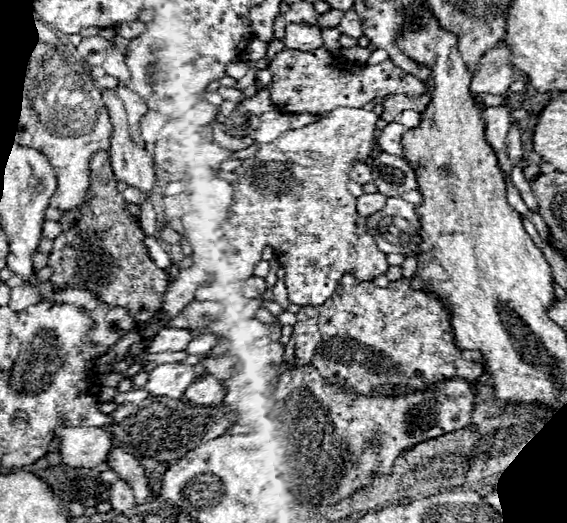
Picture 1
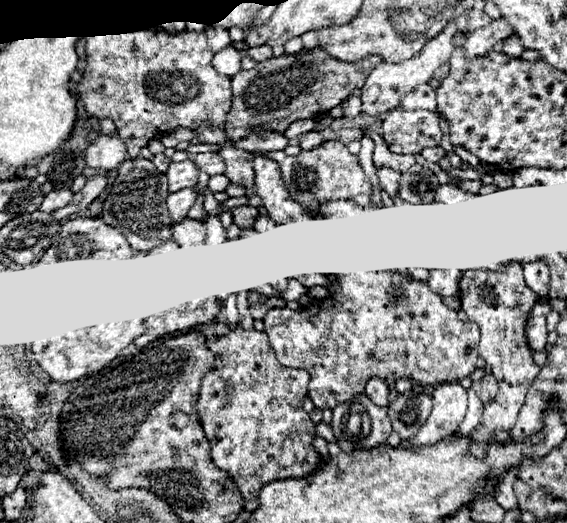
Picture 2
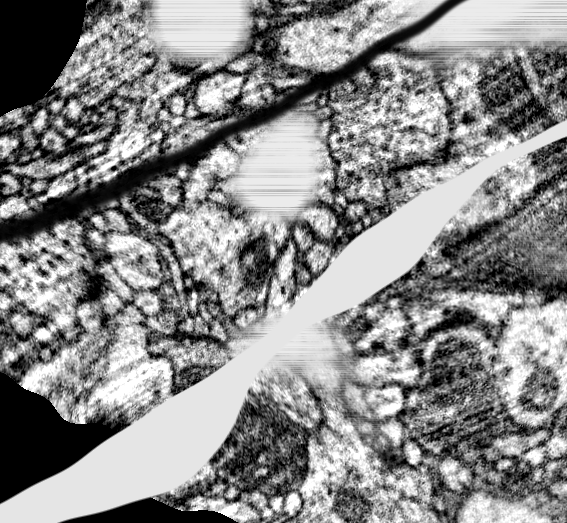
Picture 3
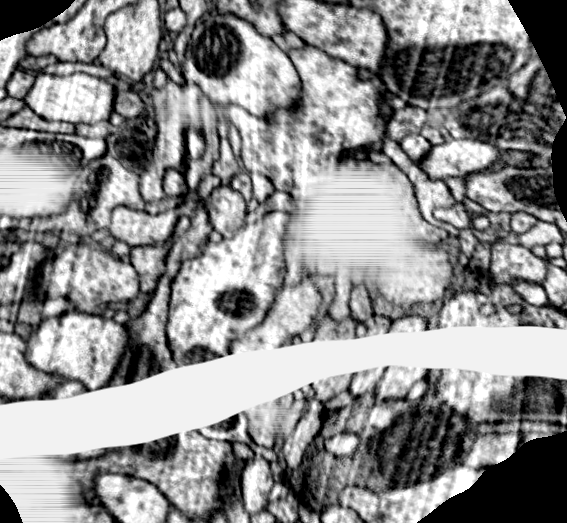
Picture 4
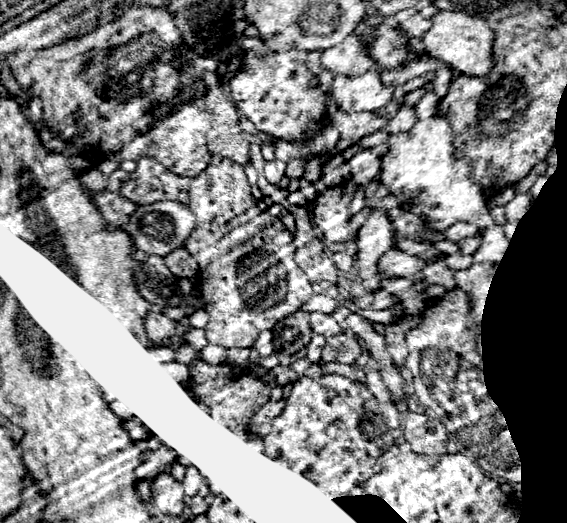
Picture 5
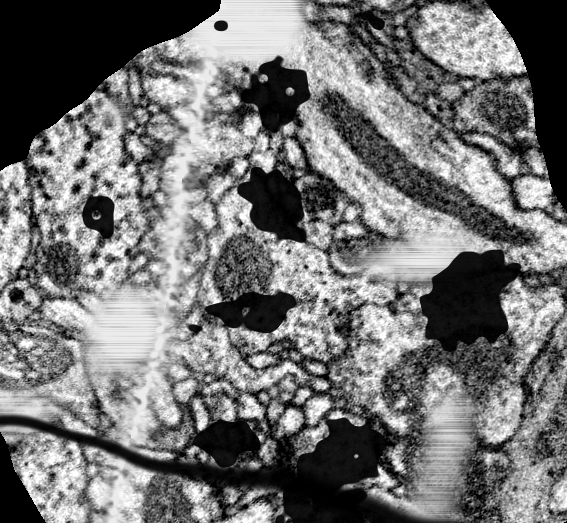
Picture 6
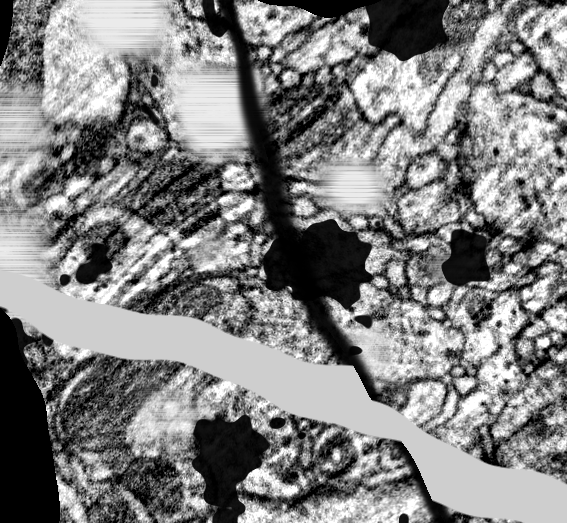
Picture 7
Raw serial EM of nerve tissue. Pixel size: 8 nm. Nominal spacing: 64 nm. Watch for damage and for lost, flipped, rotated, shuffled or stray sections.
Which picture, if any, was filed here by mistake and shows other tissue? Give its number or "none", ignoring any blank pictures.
4

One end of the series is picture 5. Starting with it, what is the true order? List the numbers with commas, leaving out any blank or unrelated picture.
5, 6, 1, 2, 7, 3

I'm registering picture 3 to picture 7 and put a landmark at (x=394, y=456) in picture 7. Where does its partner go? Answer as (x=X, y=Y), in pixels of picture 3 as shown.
(x=263, y=95)

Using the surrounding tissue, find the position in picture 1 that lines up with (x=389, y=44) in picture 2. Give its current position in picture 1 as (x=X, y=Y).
(x=88, y=141)

